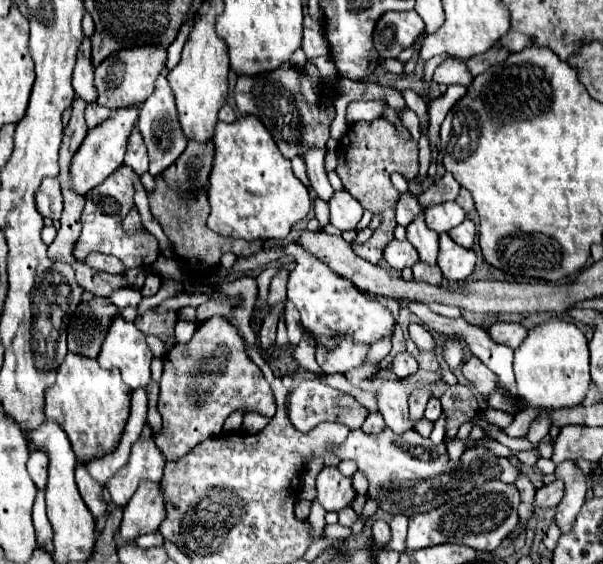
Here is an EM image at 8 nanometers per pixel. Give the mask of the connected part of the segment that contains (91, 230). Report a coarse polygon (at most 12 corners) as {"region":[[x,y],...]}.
{"region":[[127,164],[85,196],[75,258],[117,256],[127,268],[151,266],[155,236],[131,242],[121,220],[139,182]]}

